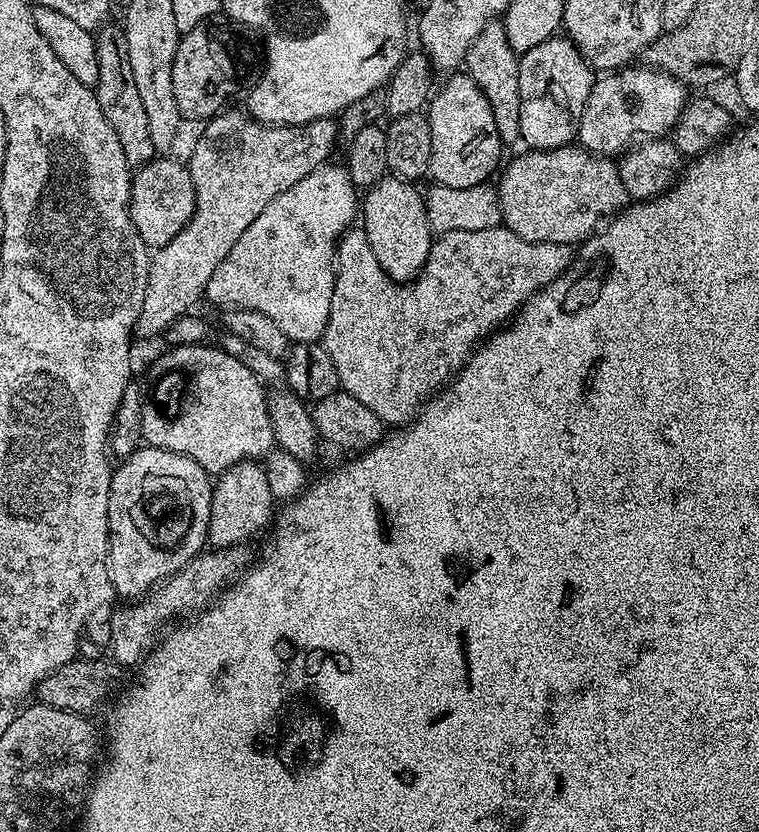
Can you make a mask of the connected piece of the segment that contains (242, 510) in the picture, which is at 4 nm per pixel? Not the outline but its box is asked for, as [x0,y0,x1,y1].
[207,460,274,549]

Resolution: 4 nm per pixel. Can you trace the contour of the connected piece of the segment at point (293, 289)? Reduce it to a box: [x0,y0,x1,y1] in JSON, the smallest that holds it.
[207,163,358,344]

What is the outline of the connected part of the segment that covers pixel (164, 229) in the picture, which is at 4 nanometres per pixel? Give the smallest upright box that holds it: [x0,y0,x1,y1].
[128,158,196,250]

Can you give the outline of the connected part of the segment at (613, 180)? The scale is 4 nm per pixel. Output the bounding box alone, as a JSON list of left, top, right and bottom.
[498,146,630,245]

